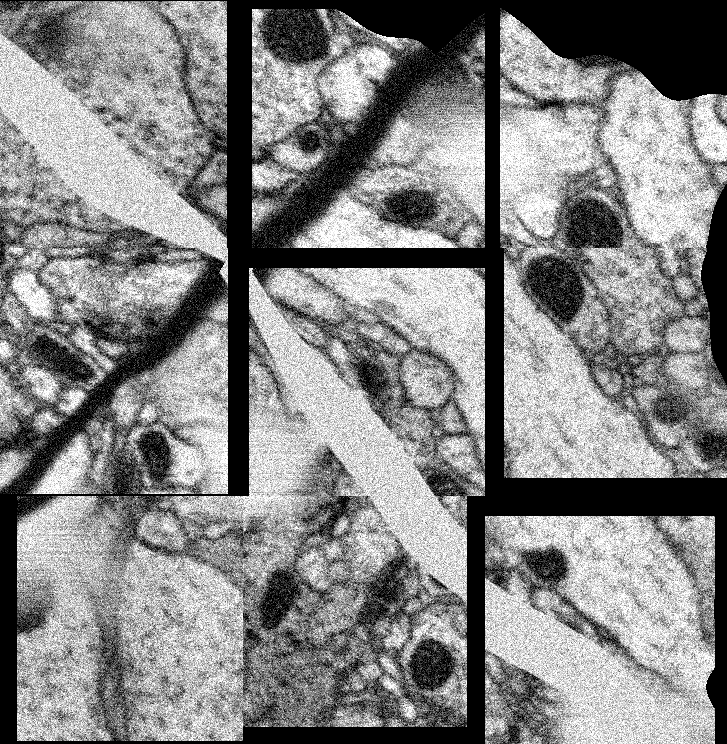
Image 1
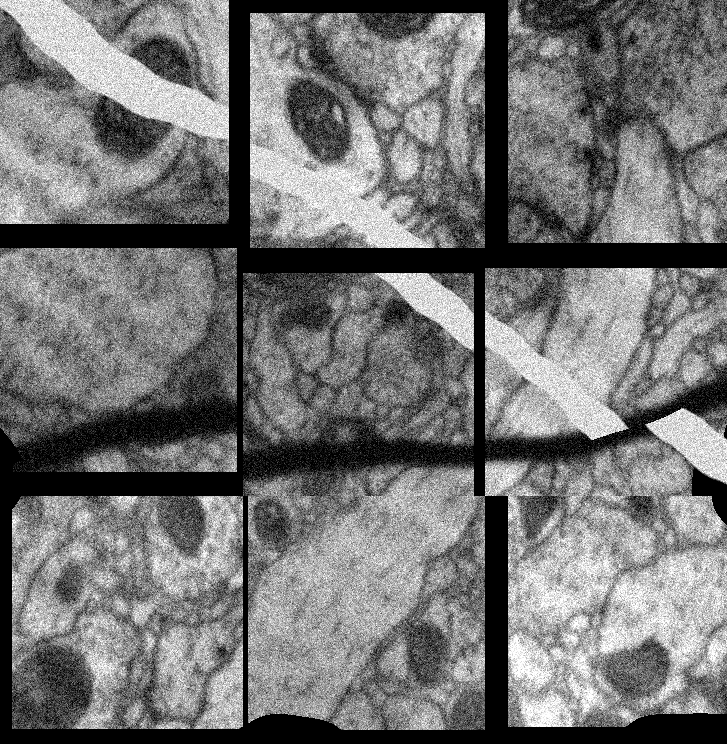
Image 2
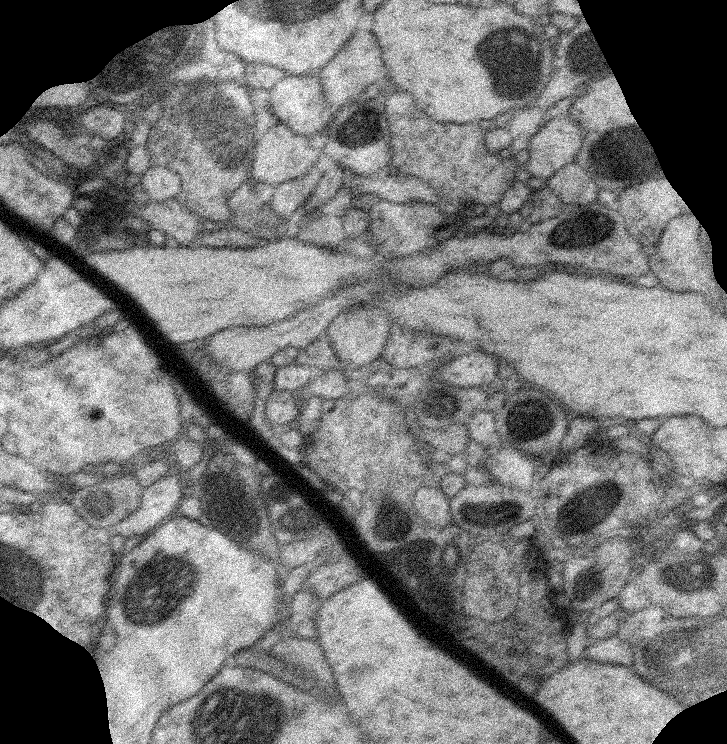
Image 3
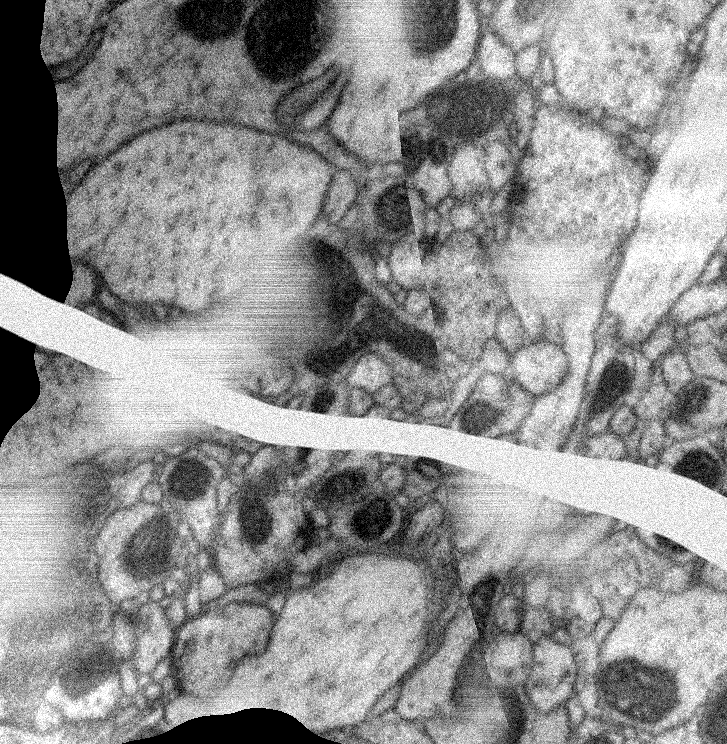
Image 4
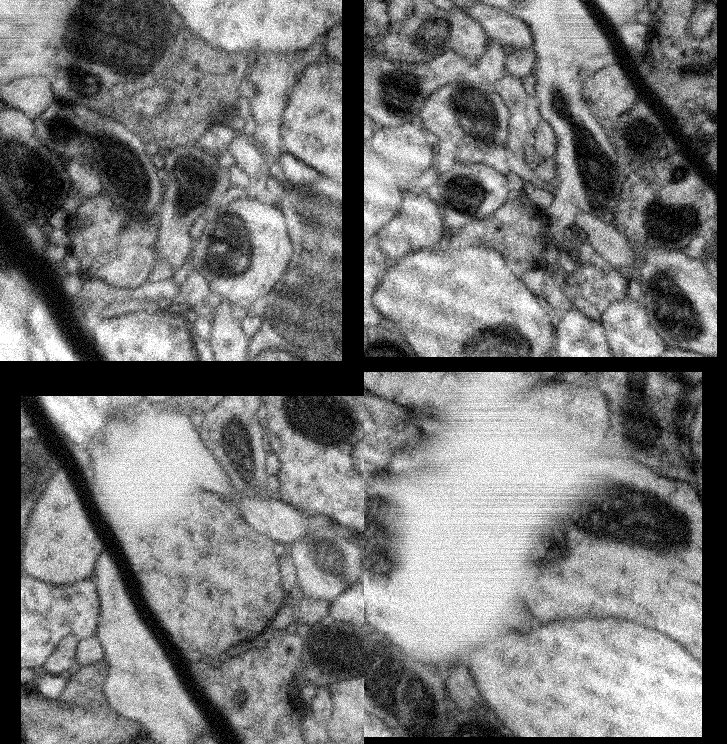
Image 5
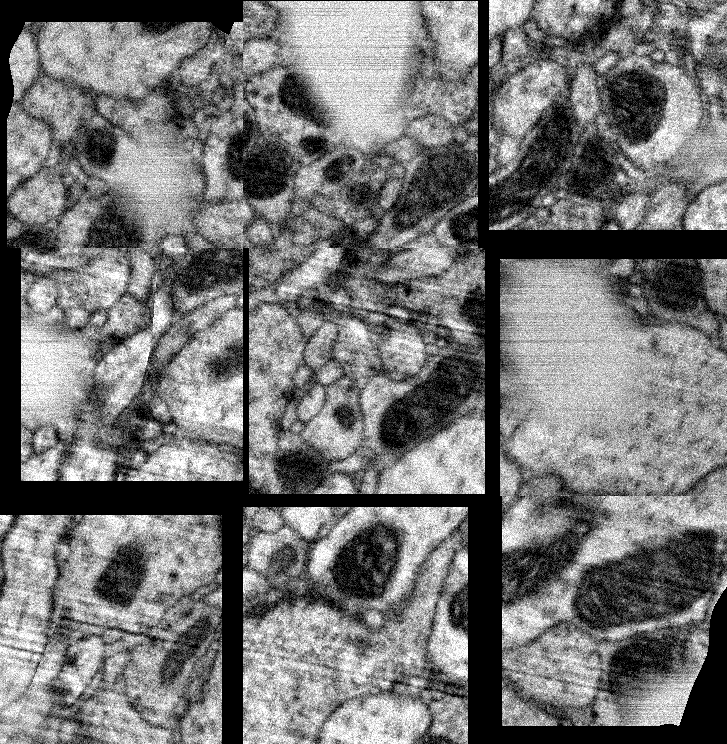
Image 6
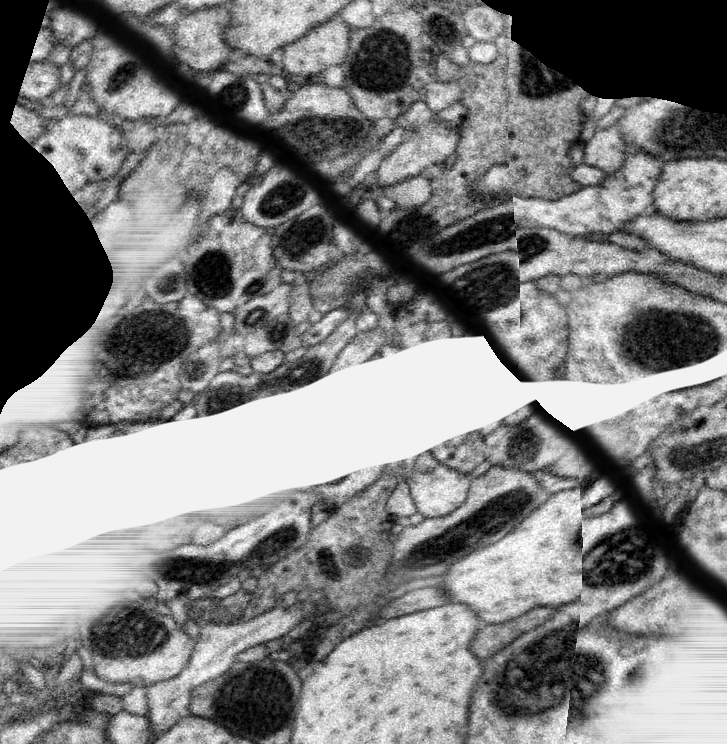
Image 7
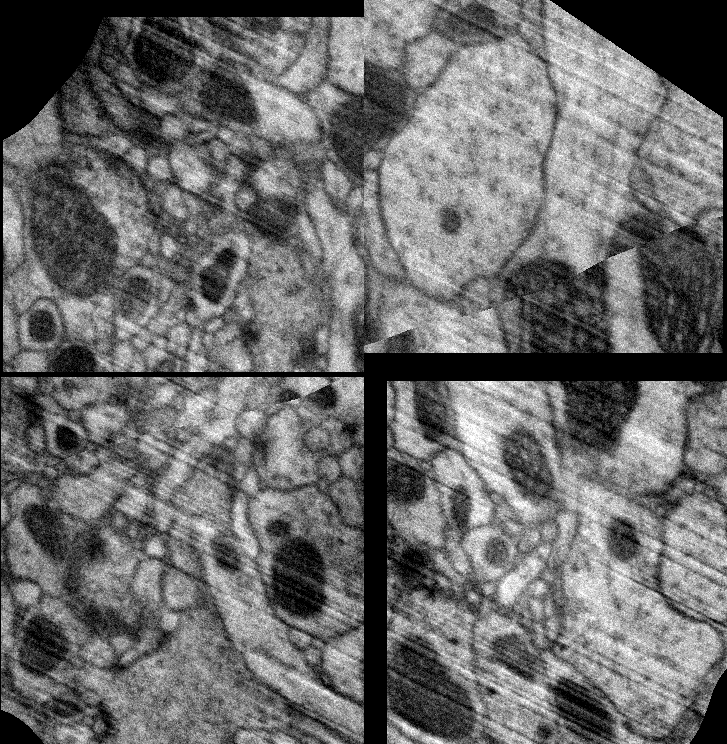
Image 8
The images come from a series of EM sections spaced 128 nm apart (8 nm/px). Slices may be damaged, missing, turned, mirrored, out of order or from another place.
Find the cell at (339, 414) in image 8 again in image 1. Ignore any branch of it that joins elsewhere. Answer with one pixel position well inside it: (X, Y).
(201, 504)

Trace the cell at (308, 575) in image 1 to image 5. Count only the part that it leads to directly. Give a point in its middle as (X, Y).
(31, 95)

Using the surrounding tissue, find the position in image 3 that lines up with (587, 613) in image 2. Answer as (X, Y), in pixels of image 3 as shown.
(483, 130)

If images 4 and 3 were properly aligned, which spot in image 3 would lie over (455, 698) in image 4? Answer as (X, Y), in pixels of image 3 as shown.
(610, 229)

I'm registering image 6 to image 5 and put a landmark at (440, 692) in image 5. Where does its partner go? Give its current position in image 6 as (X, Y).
(470, 411)

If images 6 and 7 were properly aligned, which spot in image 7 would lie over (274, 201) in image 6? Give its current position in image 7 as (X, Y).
(324, 261)

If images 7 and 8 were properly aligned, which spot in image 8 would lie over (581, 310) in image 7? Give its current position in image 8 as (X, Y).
(344, 649)

